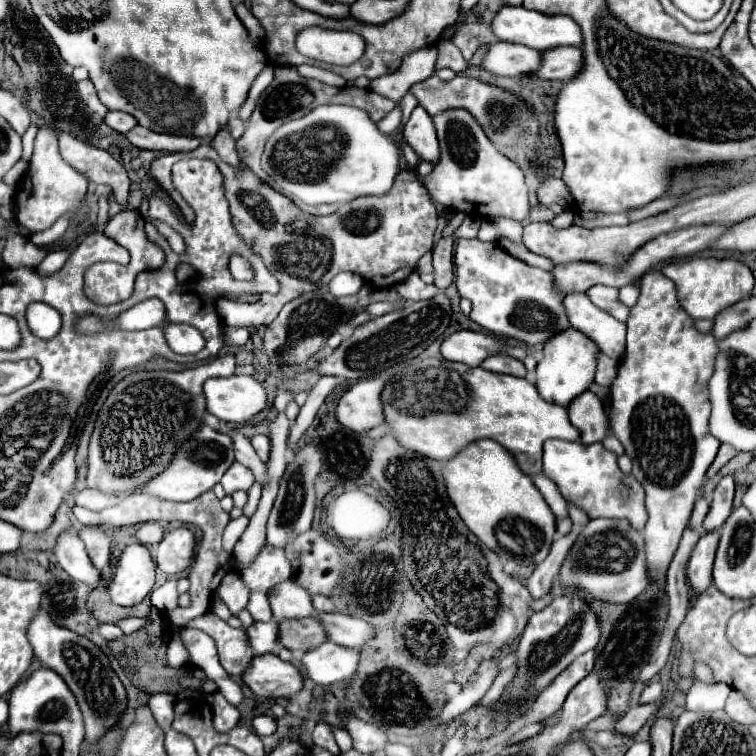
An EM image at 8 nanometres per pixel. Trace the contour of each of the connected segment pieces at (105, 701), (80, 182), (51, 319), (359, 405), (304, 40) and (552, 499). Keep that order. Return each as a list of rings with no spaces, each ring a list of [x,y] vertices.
[[[42,606],[38,608],[34,620],[30,622],[26,636],[34,648],[36,658],[46,668],[58,672],[66,680],[66,684],[70,684],[70,690],[74,692],[78,706],[84,714],[84,722],[86,722],[84,746],[94,748],[96,742],[104,736],[104,732],[118,722],[120,714],[126,708],[126,690],[122,682],[118,680],[116,672],[112,670],[108,656],[84,636],[78,636],[76,632],[70,632],[66,628],[58,628],[58,624],[50,620],[50,614]]]
[[[40,126],[36,140],[34,140],[34,154],[30,158],[30,168],[26,178],[22,180],[20,188],[14,196],[16,206],[16,220],[30,232],[42,232],[50,228],[62,214],[78,212],[78,202],[86,196],[88,180],[80,176],[78,170],[74,170],[58,152],[58,132],[54,128]]]
[[[34,302],[34,304],[28,306],[26,320],[28,320],[30,332],[36,338],[42,338],[42,340],[54,338],[60,332],[60,326],[62,326],[60,314],[54,308],[50,308],[48,304],[42,304],[42,302]]]
[[[366,378],[352,386],[338,402],[336,416],[342,426],[354,432],[368,432],[380,424],[384,424],[382,412],[382,384],[380,378]]]
[[[308,28],[298,34],[298,52],[320,62],[350,66],[364,54],[364,40],[356,32]]]
[[[544,474],[536,476],[536,478],[534,478],[534,484],[536,484],[536,488],[542,492],[542,496],[544,496],[544,500],[548,502],[548,506],[552,508],[554,516],[556,516],[558,520],[568,518],[568,506],[564,506],[564,498],[562,498],[562,494],[558,492],[556,484],[554,484],[552,480],[548,480]]]

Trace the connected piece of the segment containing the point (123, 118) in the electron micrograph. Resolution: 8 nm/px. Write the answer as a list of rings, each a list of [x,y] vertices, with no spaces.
[[[108,112],[104,120],[106,120],[106,124],[110,128],[114,128],[120,134],[126,134],[128,130],[132,130],[138,124],[136,118],[130,116],[130,114],[126,114],[126,112]]]

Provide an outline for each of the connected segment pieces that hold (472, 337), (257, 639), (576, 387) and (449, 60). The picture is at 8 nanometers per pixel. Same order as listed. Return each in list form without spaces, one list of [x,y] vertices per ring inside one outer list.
[[[460,330],[448,336],[442,342],[442,356],[450,362],[462,362],[468,366],[480,366],[486,356],[502,354],[502,348],[506,344],[498,340],[494,334],[488,332],[472,332],[472,330]]]
[[[254,622],[246,630],[250,638],[250,646],[256,656],[260,654],[276,654],[280,650],[278,644],[278,624],[276,622]]]
[[[566,328],[566,332],[558,332],[558,336],[552,336],[550,340],[546,340],[544,358],[536,366],[538,394],[548,402],[568,406],[578,394],[588,390],[588,386],[594,382],[598,354],[600,348],[576,328]]]
[[[442,40],[438,44],[438,62],[436,62],[436,70],[438,68],[452,68],[454,72],[462,72],[464,68],[468,68],[468,62],[462,58],[460,50],[450,42],[450,40]]]

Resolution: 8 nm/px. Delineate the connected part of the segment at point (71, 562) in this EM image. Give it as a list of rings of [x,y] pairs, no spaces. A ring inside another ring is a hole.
[[[68,530],[58,538],[58,544],[54,548],[54,554],[58,558],[58,564],[78,582],[84,582],[92,588],[96,588],[102,578],[100,578],[100,570],[96,570],[90,564],[90,558],[86,554],[86,548],[82,544],[82,540],[78,538],[76,530]]]

